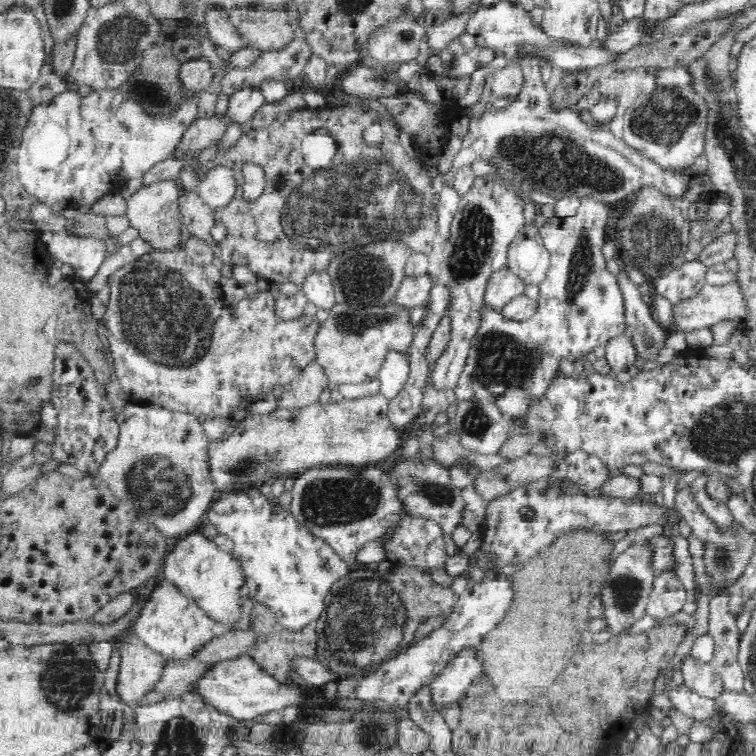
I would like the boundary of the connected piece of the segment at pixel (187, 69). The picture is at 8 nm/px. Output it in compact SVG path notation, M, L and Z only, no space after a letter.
M204 56L202 58L186 62L181 68L181 80L185 88L192 94L209 92L214 86L215 64Z

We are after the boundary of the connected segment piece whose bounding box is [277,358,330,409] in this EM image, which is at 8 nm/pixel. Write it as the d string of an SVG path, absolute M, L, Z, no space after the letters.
M315 358L294 380L283 386L284 390L277 398L277 404L285 409L310 405L318 400L328 386L330 379L326 375L326 369Z

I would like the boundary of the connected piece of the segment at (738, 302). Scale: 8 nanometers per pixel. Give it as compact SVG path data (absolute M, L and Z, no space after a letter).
M738 280L715 286L704 283L695 297L681 301L673 309L677 330L690 332L714 326L720 320L731 320L742 325L746 319L748 301Z

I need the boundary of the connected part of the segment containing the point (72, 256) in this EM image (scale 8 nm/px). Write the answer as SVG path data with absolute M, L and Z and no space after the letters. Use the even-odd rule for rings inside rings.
M46 230L39 232L42 242L51 256L63 263L71 264L77 276L84 282L92 278L100 266L120 250L120 238L94 238L77 236L68 231Z

